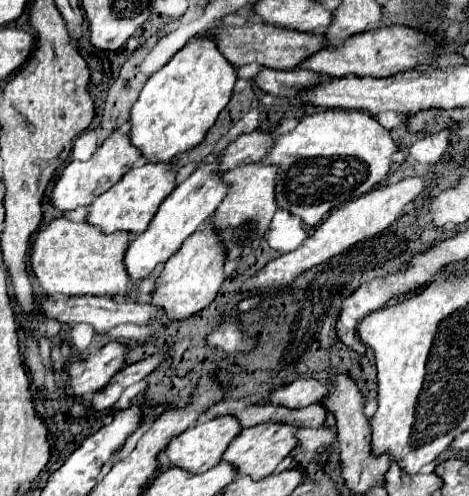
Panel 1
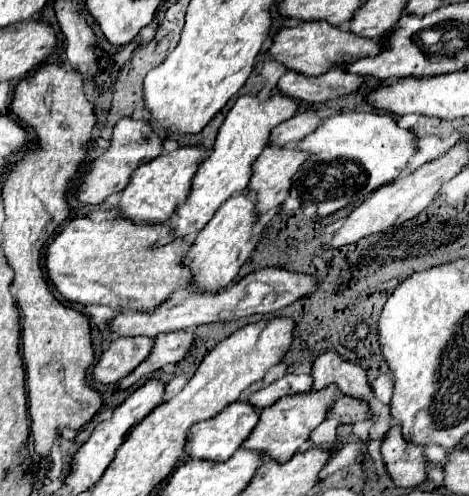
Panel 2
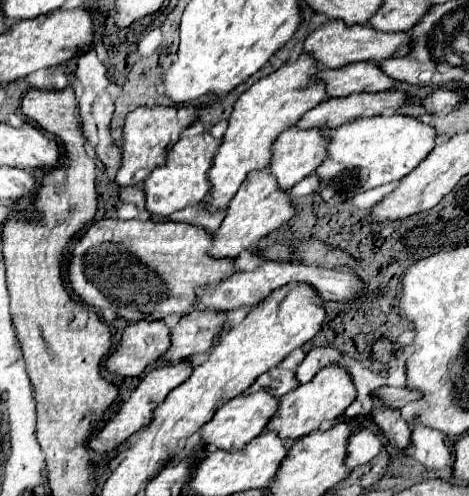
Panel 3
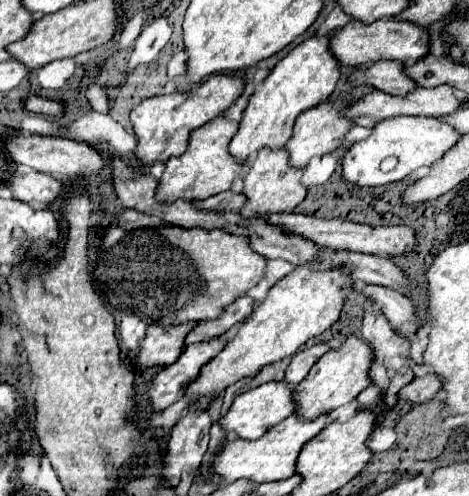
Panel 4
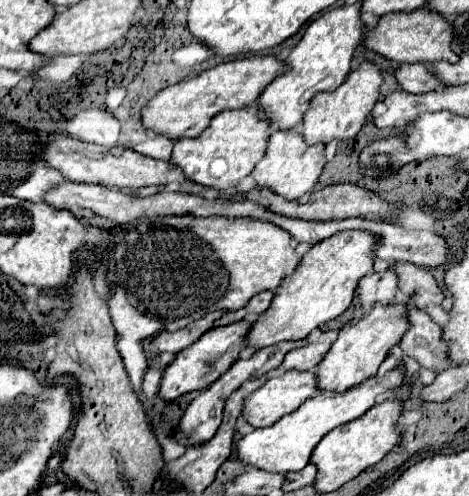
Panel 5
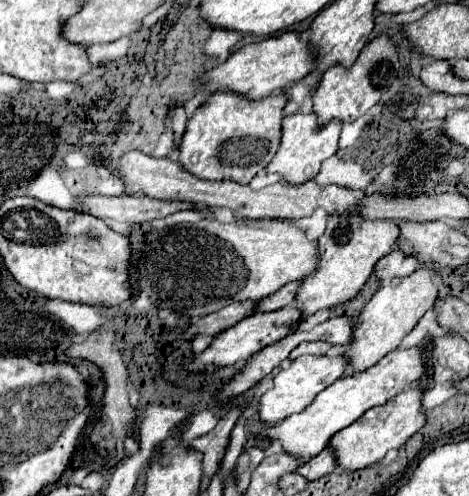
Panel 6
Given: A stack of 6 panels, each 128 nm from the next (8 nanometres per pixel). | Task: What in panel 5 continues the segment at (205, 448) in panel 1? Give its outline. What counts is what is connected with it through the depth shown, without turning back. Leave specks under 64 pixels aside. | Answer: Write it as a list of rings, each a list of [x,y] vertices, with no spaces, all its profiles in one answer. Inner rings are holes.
[[[278,372],[276,376],[268,378],[260,390],[256,390],[244,404],[244,410],[248,414],[248,424],[254,428],[272,426],[278,422],[284,414],[292,414],[300,408],[300,404],[308,398],[312,398],[316,392],[316,372]]]

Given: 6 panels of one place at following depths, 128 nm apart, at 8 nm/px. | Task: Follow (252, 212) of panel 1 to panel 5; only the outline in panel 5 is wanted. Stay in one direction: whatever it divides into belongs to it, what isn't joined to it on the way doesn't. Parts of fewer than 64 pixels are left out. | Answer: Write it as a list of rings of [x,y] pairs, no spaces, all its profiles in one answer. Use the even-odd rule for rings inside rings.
[[[366,60],[366,62],[360,62],[360,66],[348,74],[348,78],[344,80],[340,88],[336,88],[334,92],[316,94],[310,104],[310,110],[304,114],[304,122],[300,130],[306,142],[308,144],[318,144],[318,142],[328,144],[330,140],[354,138],[362,130],[374,104],[380,100],[382,82],[384,78],[382,78],[380,66]]]

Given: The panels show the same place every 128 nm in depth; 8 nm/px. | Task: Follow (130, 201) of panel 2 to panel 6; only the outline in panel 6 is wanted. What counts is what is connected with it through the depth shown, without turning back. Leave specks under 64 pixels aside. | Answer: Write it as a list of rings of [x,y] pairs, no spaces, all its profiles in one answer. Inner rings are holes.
[[[214,92],[188,120],[180,146],[180,164],[202,180],[232,180],[248,184],[280,148],[282,110],[288,98],[284,92],[260,100],[248,100],[238,92]]]

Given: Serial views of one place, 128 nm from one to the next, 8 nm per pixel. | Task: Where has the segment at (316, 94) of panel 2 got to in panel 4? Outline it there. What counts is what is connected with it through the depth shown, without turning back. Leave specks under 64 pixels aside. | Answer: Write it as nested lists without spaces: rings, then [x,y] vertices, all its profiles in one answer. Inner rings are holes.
[[[376,62],[370,66],[370,70],[360,70],[350,76],[350,82],[354,86],[358,84],[372,84],[376,90],[394,94],[394,96],[406,96],[416,90],[418,84],[404,72],[402,62]]]

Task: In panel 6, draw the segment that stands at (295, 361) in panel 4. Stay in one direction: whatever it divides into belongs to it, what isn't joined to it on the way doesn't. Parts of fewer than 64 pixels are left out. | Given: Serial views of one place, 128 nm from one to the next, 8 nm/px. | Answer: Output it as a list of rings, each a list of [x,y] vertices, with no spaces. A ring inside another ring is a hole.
[[[304,342],[290,352],[290,360],[296,360],[298,356],[304,356],[304,354],[326,354],[328,350],[330,350],[328,342]]]

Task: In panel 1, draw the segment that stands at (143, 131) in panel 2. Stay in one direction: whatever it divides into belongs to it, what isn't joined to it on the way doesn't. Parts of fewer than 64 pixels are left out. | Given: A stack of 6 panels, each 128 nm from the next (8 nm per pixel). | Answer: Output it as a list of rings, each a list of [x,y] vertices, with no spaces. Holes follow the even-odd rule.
[[[112,132],[110,138],[96,150],[96,154],[86,160],[86,162],[80,162],[80,160],[72,160],[64,172],[58,176],[56,180],[56,186],[52,190],[52,198],[50,202],[66,212],[66,210],[76,210],[78,206],[88,206],[92,204],[92,198],[104,194],[106,190],[110,190],[114,184],[118,184],[122,180],[122,176],[134,166],[134,162],[140,160],[140,150],[132,144],[132,140],[128,140],[128,132]]]

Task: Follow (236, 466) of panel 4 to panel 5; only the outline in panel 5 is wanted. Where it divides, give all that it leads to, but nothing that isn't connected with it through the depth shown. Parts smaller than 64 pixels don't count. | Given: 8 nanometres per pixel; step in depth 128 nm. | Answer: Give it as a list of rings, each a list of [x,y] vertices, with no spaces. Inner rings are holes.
[[[392,368],[384,376],[372,376],[372,380],[360,384],[360,388],[350,388],[348,392],[322,392],[308,398],[296,412],[282,416],[276,424],[268,428],[256,428],[254,432],[246,434],[238,446],[238,458],[244,464],[254,464],[266,472],[298,472],[302,470],[318,446],[318,442],[340,424],[348,424],[360,418],[366,410],[376,406],[376,398],[402,388],[406,382],[404,368]]]

